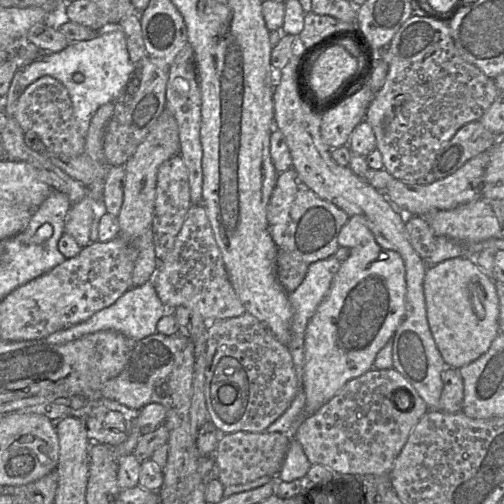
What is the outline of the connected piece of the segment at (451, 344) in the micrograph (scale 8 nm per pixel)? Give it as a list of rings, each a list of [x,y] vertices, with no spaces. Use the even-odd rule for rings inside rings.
[[[451,258],[427,266],[424,277],[427,320],[446,366],[459,369],[478,359],[500,333],[495,282],[468,258]]]

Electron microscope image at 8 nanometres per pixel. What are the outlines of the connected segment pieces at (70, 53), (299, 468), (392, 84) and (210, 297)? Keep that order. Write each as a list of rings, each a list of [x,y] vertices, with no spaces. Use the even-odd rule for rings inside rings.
[[[109,28],[97,32],[89,40],[69,43],[60,52],[45,54],[32,62],[24,63],[19,85],[22,93],[31,83],[43,76],[58,80],[67,89],[74,116],[81,133],[86,136],[97,109],[118,99],[132,70],[133,63],[129,58],[124,32],[119,28]]]
[[[359,215],[349,217],[341,228],[338,244],[348,248],[350,254],[341,262],[328,295],[306,327],[303,376],[306,402],[302,416],[292,424],[289,434],[285,434],[292,439],[279,474],[273,477],[283,482],[305,479],[312,466],[295,439],[299,426],[329,402],[347,382],[372,369],[377,353],[394,337],[405,313],[407,285],[401,255],[382,248]]]
[[[412,15],[385,48],[389,70],[365,120],[375,134],[384,169],[398,180],[417,182],[432,172],[441,148],[462,126],[478,121],[500,94],[493,79],[460,56],[449,24]]]
[[[202,203],[191,204],[172,251],[159,262],[153,284],[165,306],[186,306],[208,322],[238,317],[246,312],[231,284]]]

